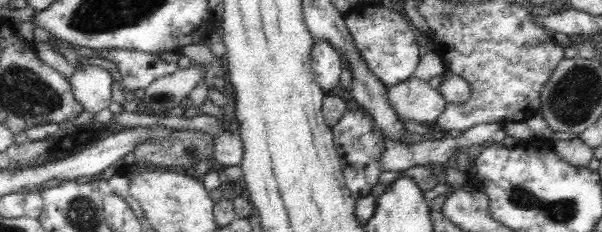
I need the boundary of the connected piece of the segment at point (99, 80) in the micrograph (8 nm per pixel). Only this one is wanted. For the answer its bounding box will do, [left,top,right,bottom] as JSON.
[68,66,111,116]

